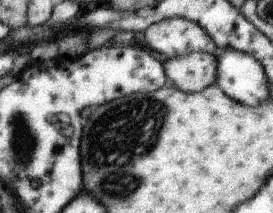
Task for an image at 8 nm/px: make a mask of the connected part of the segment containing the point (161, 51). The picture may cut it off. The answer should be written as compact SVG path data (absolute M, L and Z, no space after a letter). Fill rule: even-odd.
M182 17L159 20L142 31L144 44L159 58L174 58L193 52L215 54L215 41L199 24Z

